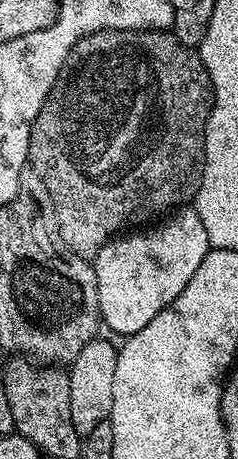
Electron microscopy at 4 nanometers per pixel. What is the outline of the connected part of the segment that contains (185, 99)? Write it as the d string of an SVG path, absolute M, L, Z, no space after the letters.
M106 30L83 36L72 47L60 71L59 80L50 90L38 118L32 123L28 147L28 164L38 174L38 178L46 182L46 190L50 190L50 202L54 206L60 237L64 239L64 244L71 252L85 258L95 258L104 244L117 234L123 233L125 229L132 230L137 226L147 225L157 219L155 216L159 212L171 213L187 205L184 203L187 200L189 203L195 197L200 185L200 175L204 169L204 128L212 113L212 101L212 83L206 66L193 49L182 46L176 41L171 31Z

